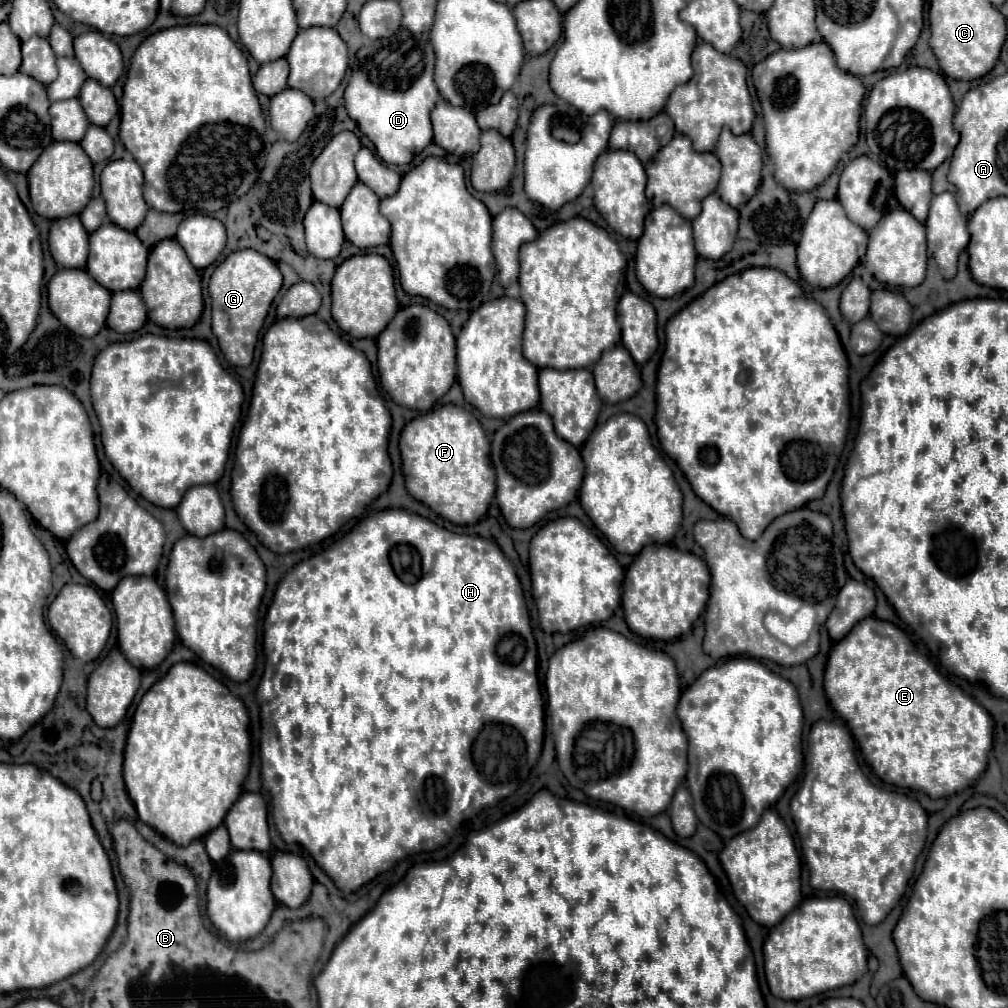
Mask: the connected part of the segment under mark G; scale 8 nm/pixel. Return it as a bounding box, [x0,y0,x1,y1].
[209,249,283,367]

